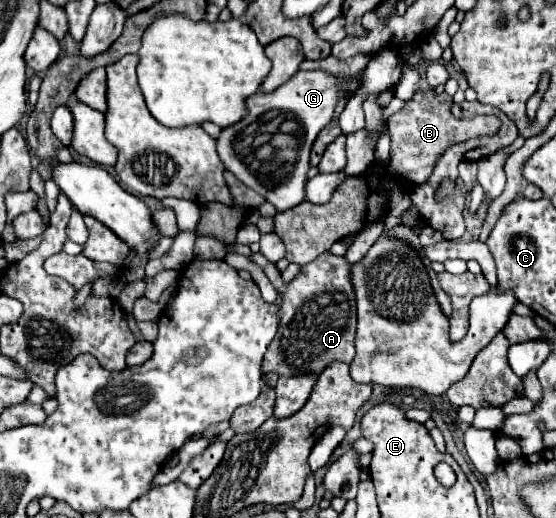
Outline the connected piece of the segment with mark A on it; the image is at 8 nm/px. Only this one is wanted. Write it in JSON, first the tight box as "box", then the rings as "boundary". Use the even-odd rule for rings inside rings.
{"box":[251,252,357,377],"boundary":[[[260,252],[252,253],[251,259],[263,269],[275,289],[283,293],[279,329],[265,353],[261,373],[275,371],[277,375],[291,377],[301,373],[321,373],[333,361],[351,363],[355,357],[353,341],[357,311],[355,291],[351,283],[351,267],[347,259],[323,253],[313,263],[303,265],[289,285],[281,281],[281,273],[276,265]]]}

